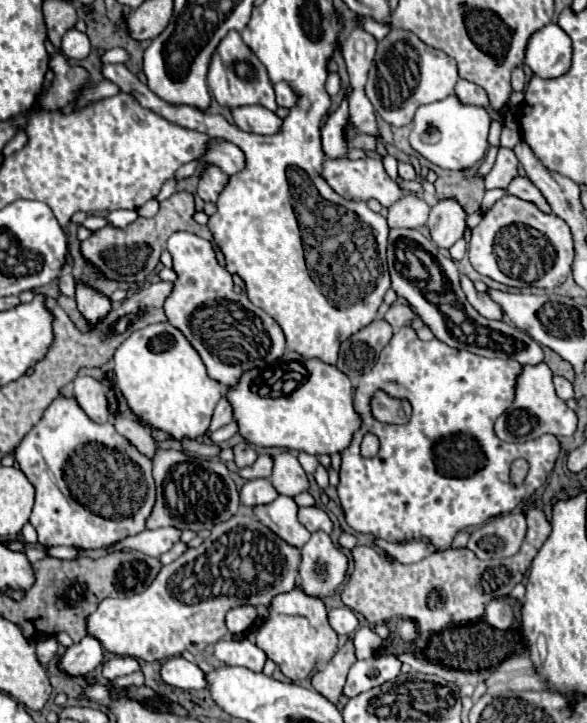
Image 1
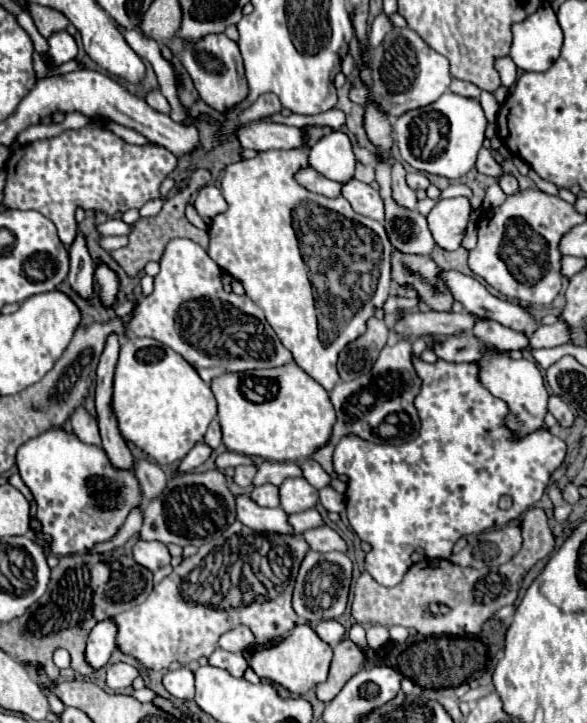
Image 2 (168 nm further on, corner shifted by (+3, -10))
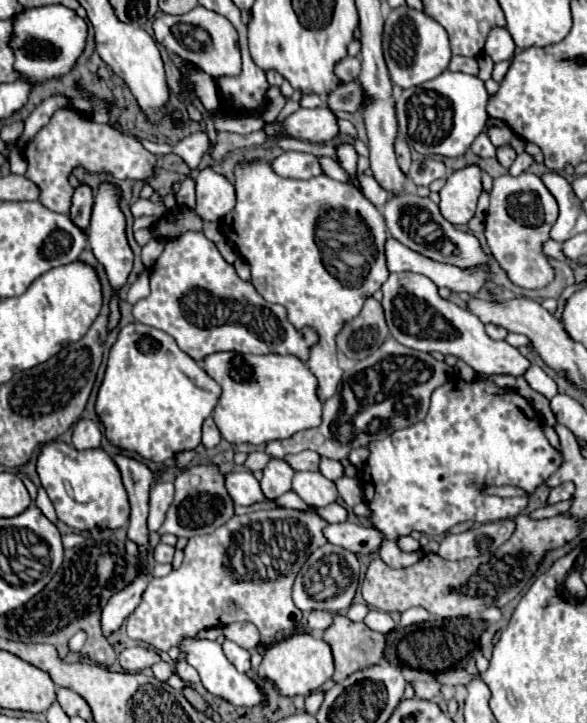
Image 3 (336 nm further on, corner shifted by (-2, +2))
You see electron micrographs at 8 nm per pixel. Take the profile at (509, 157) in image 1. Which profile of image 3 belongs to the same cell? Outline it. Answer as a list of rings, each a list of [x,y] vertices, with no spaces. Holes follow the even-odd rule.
[[[482,132],[482,134],[474,140],[472,152],[474,152],[476,156],[480,156],[480,158],[494,158],[494,156],[496,156],[496,148],[492,146],[492,142],[490,142],[490,138],[488,138],[486,132]]]

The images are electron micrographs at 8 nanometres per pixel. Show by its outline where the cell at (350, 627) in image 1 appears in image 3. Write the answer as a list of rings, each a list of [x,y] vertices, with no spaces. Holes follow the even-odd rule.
[[[310,612],[308,616],[308,626],[312,628],[314,634],[322,634],[324,630],[328,630],[332,626],[334,618],[330,612]]]

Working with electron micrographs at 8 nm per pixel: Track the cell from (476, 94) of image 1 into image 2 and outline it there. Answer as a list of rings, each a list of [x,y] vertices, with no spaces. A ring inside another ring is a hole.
[[[453,78],[449,90],[455,92],[455,94],[461,94],[461,96],[469,96],[469,98],[479,98],[479,94],[481,94],[481,90],[475,88],[475,84],[459,80],[459,78]]]

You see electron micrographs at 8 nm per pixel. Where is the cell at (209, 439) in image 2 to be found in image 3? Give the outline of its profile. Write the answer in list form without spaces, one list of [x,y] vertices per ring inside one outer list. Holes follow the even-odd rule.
[[[206,418],[204,426],[202,426],[202,444],[206,448],[212,448],[220,440],[222,440],[222,436],[220,436],[220,430],[216,428],[216,424],[214,424],[214,418]]]

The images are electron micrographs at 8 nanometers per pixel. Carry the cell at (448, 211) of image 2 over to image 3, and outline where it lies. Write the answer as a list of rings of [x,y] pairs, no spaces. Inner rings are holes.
[[[468,166],[462,170],[456,170],[448,176],[446,186],[440,190],[440,212],[442,216],[454,224],[454,226],[466,226],[470,222],[470,218],[474,216],[476,210],[476,200],[482,192],[482,182],[480,182],[480,168],[478,166]]]

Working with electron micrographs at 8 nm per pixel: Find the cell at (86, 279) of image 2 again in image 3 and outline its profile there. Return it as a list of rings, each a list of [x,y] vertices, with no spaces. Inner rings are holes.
[[[78,186],[74,190],[72,198],[72,208],[70,208],[70,220],[86,232],[90,226],[90,214],[92,214],[92,204],[94,204],[94,194],[88,186]]]

